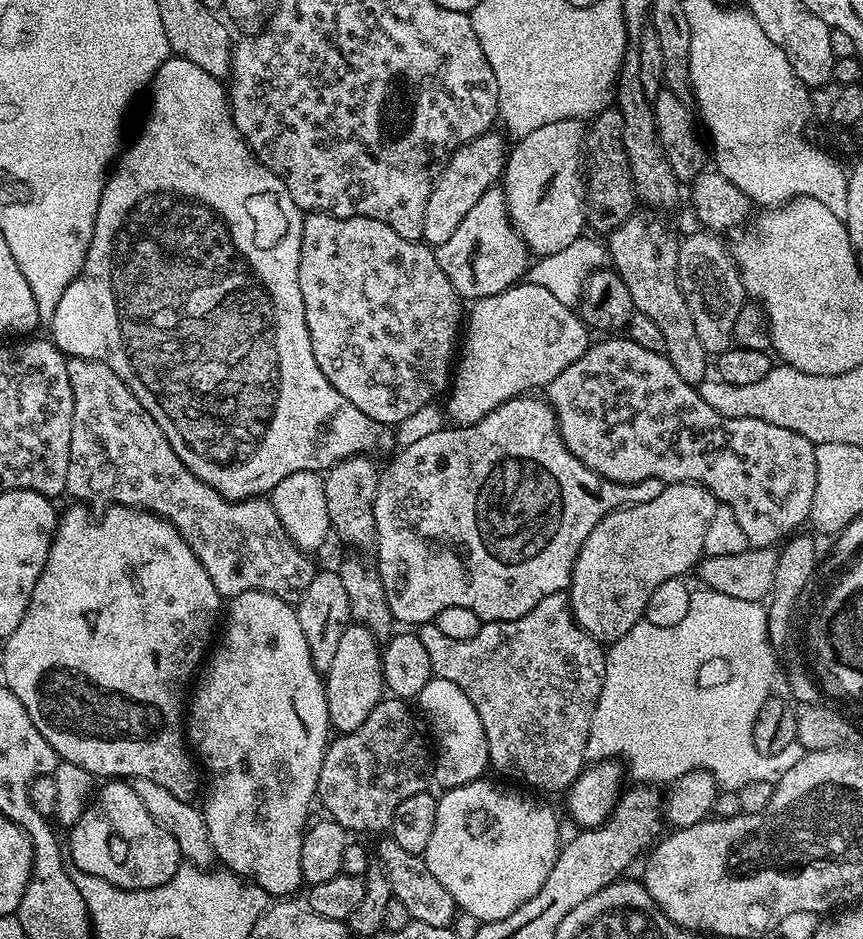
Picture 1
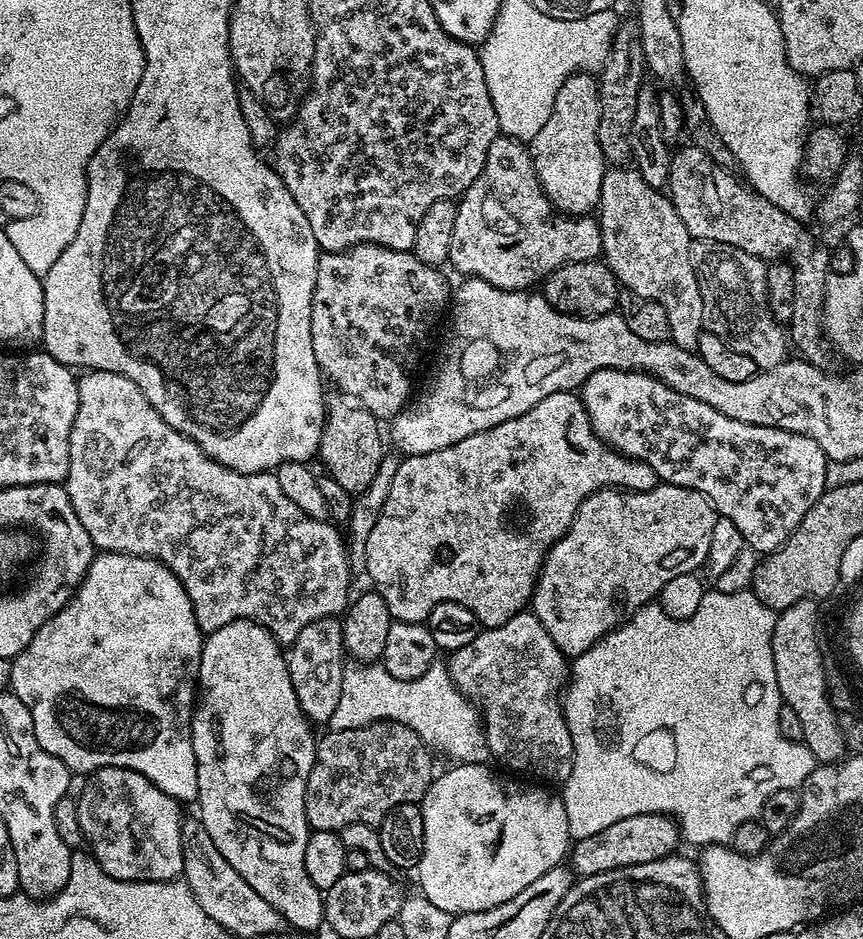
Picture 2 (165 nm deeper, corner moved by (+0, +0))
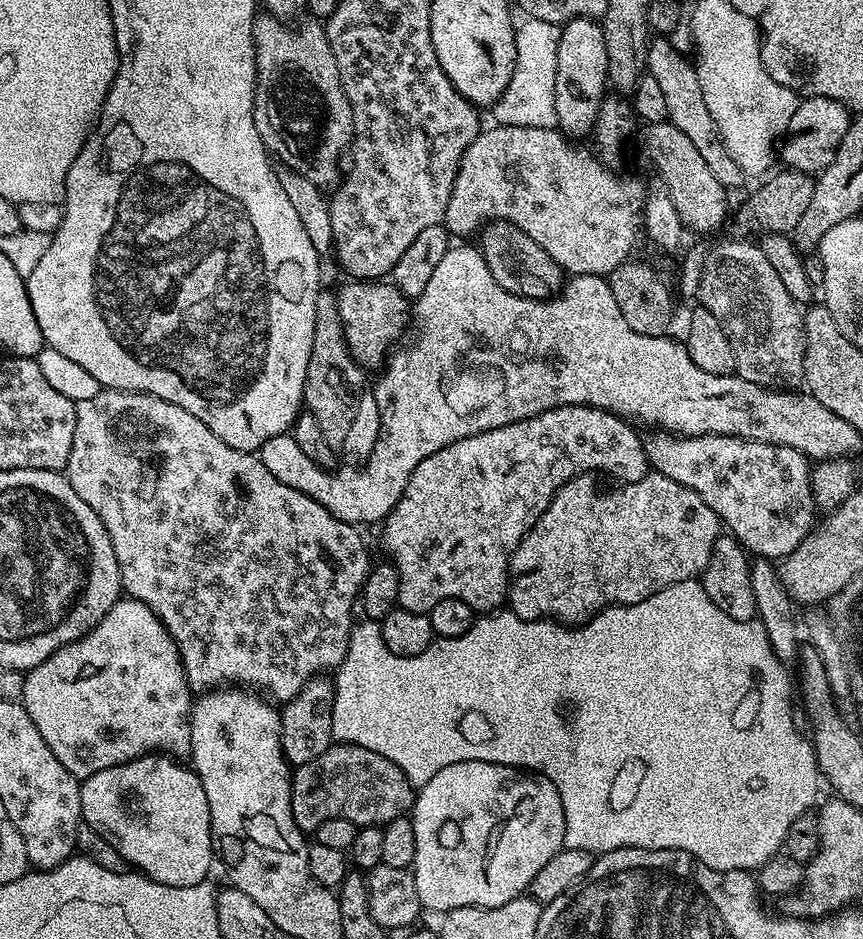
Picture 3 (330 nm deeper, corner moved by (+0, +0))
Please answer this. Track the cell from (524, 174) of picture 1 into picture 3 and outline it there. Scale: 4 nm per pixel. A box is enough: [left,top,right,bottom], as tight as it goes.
[554,16,608,138]

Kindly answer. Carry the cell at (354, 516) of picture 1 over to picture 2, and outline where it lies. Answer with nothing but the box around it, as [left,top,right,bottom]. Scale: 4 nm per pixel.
[318,390,386,494]

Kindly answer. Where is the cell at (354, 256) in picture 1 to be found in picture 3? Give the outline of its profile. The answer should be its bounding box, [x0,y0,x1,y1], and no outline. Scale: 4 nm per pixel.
[336,280,409,370]

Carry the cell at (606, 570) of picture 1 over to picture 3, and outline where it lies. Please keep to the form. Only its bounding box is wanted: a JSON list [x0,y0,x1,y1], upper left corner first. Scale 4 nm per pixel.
[506,471,722,626]

